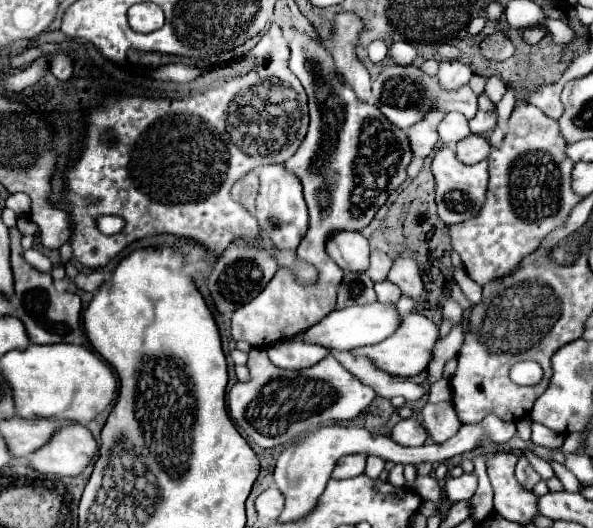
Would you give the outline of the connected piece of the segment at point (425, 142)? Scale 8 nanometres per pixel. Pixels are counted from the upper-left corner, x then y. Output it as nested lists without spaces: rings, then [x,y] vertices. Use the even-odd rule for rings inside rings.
[[[432,109],[424,115],[424,119],[412,125],[406,133],[410,139],[410,147],[416,157],[428,157],[438,141],[438,123],[444,119],[444,113]]]

